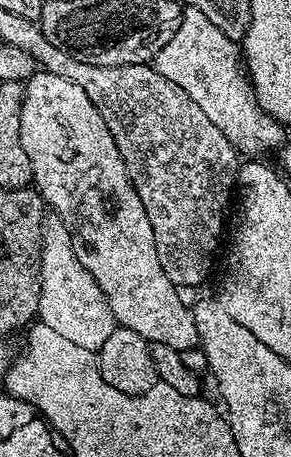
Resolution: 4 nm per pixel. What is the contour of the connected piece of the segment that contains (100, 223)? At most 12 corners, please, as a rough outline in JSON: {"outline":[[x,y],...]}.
{"outline":[[24,83],[20,144],[117,325],[197,347],[88,92]]}

